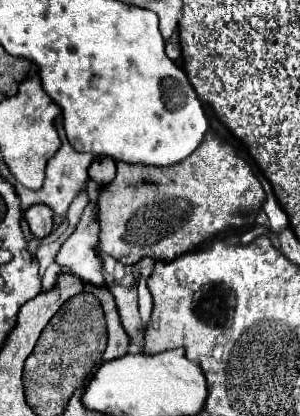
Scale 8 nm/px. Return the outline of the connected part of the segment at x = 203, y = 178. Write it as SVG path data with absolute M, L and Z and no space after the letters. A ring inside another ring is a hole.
M207 132L207 138L203 138L199 150L195 150L191 158L185 158L175 166L151 168L117 162L117 176L111 184L105 184L101 188L101 196L97 202L97 220L101 226L99 250L113 256L121 264L135 264L145 256L151 256L155 260L173 260L185 252L191 252L197 244L227 226L231 228L253 224L263 200L263 186L255 178L251 166L235 152L233 146L219 140L213 132Z

